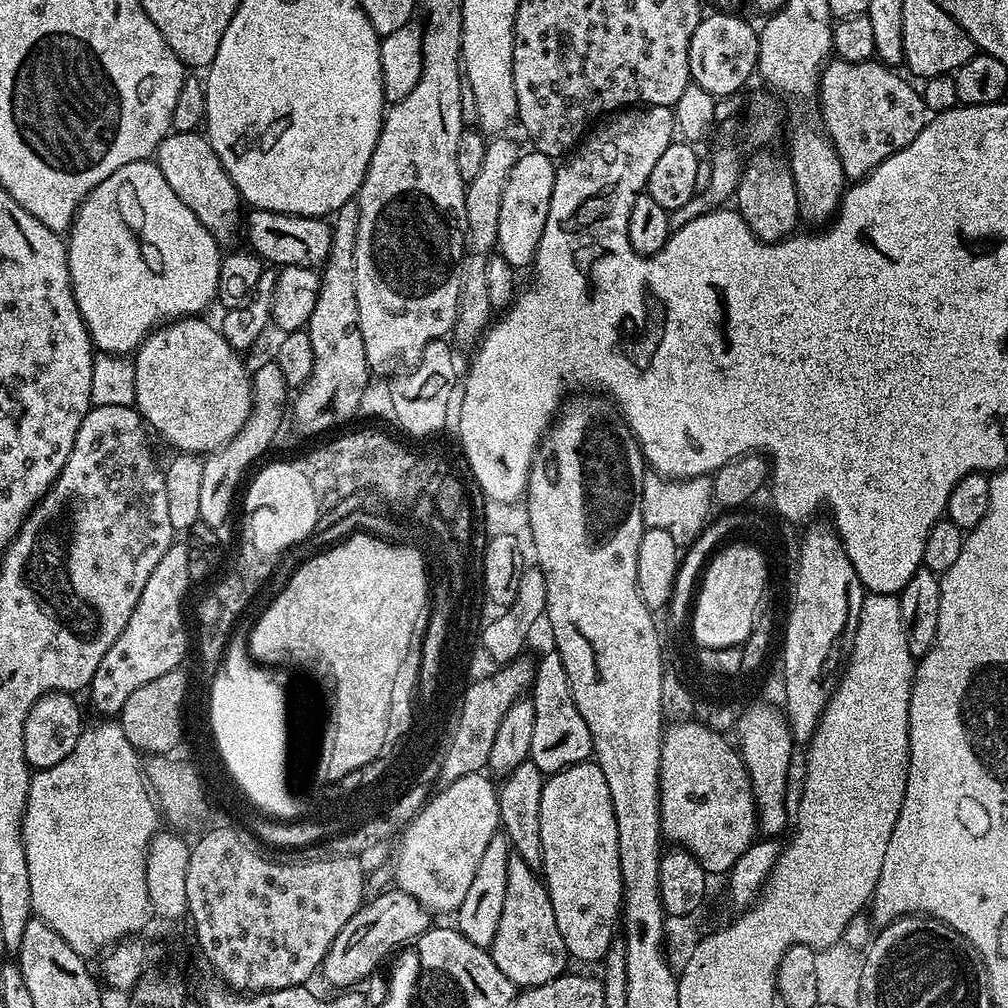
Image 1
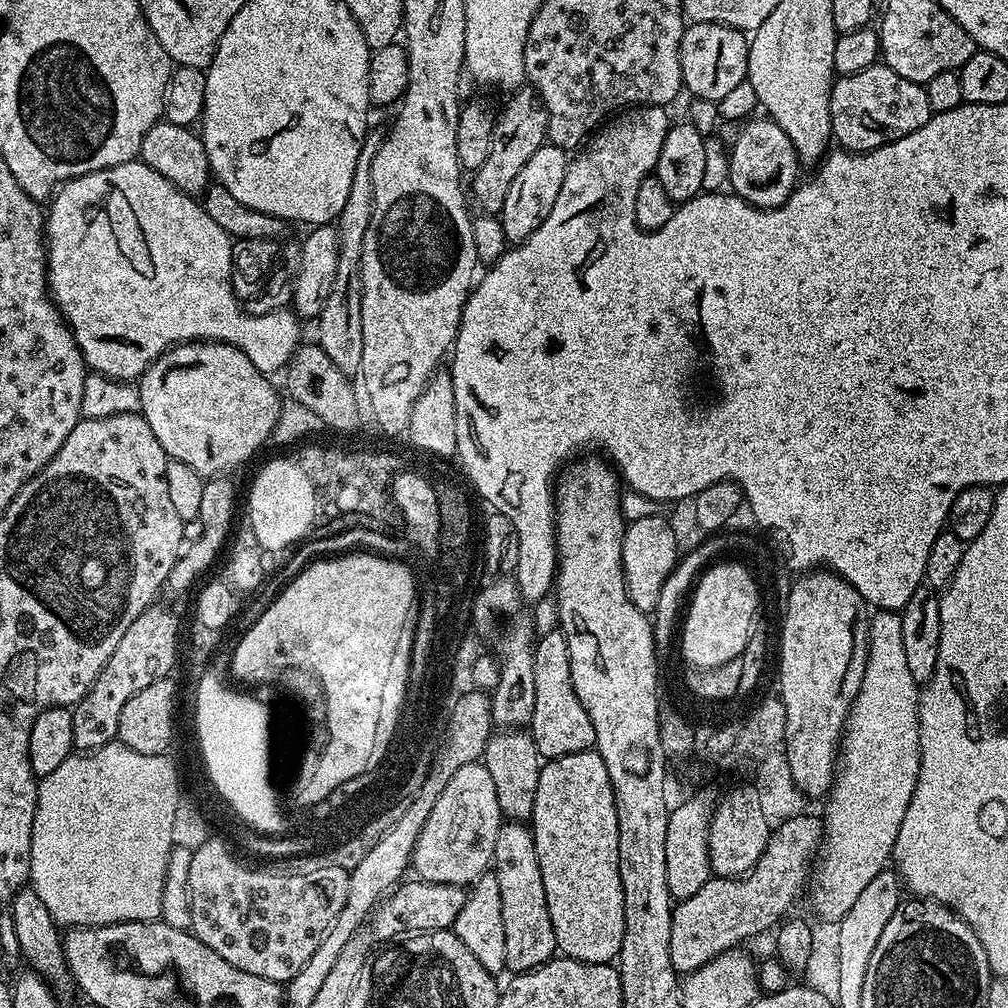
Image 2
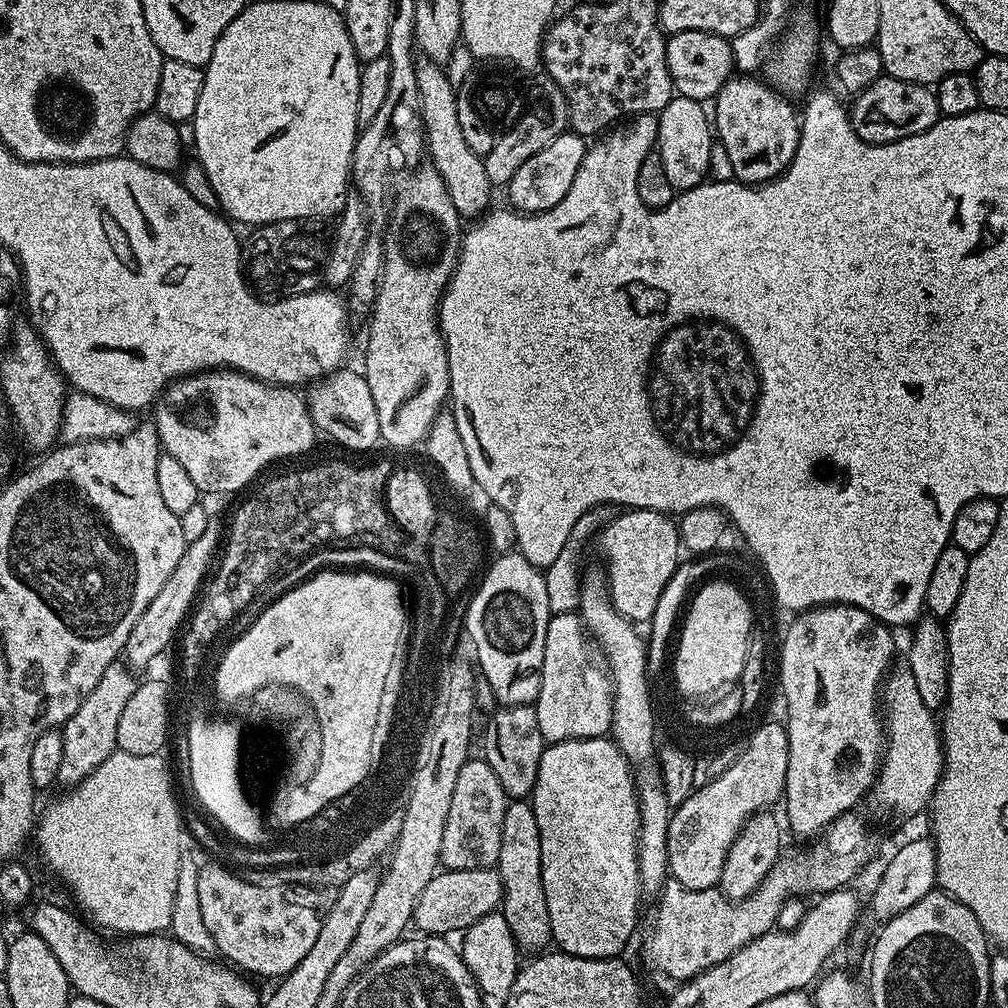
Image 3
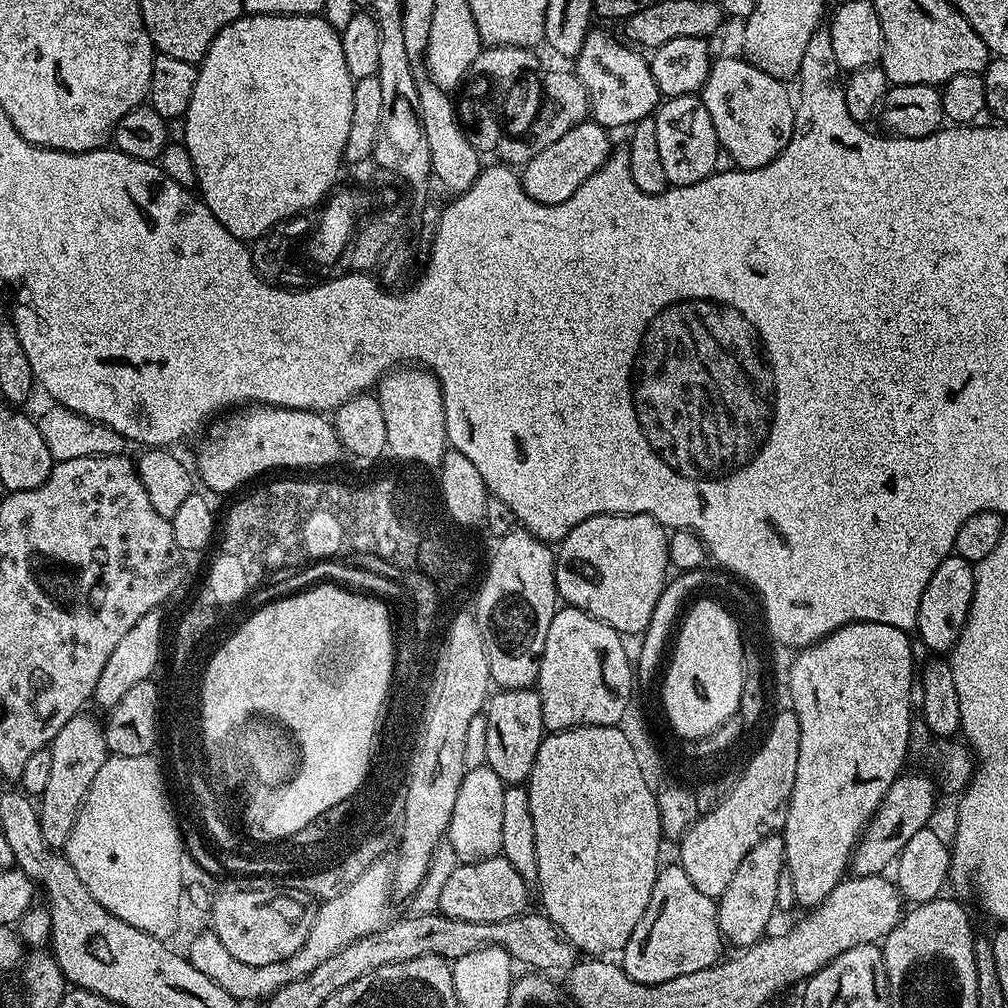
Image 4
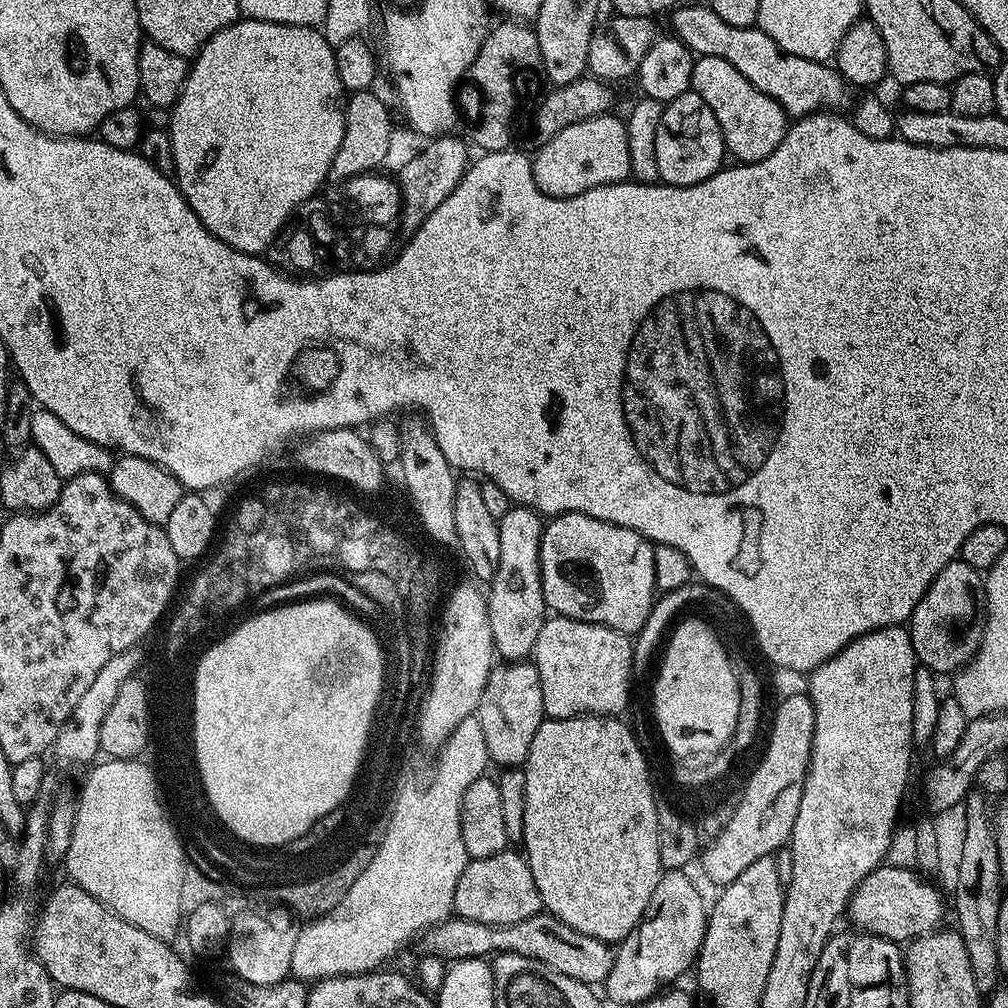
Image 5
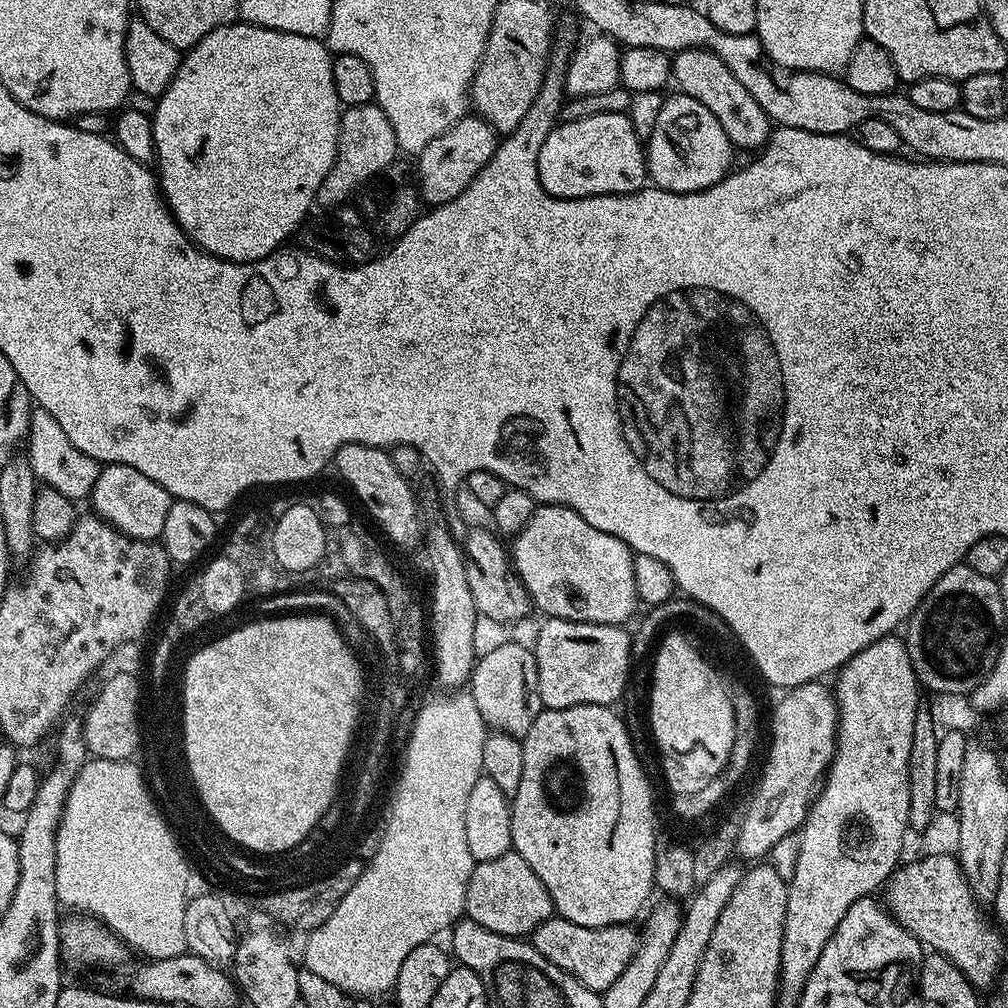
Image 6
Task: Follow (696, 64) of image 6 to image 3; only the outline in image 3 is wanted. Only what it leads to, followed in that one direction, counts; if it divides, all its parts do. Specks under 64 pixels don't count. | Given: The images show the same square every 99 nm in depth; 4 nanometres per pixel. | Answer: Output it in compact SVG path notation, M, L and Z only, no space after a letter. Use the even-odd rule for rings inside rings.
M736 74L726 81L720 93L714 97L714 132L718 144L724 147L724 156L732 167L731 175L741 184L767 184L782 175L790 166L800 145L800 116L792 109L793 101L777 92L771 84L752 74Z

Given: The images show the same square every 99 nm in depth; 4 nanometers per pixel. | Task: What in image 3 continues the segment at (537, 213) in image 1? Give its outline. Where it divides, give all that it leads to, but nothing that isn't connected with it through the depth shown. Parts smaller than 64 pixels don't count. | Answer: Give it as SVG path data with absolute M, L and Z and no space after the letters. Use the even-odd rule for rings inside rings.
M570 130L563 132L558 138L554 138L554 142L550 142L550 146L546 146L546 150L538 150L538 154L526 158L526 162L518 166L514 178L510 178L510 182L506 185L507 191L512 191L507 203L517 212L529 214L545 212L558 206L558 202L566 198L570 182L574 182L574 174L578 174L582 166L585 151L585 137L578 136Z

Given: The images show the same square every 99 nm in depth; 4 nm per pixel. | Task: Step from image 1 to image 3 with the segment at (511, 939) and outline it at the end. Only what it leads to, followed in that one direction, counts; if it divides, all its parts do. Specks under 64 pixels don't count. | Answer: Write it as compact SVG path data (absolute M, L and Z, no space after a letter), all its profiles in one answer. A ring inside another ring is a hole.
M516 798L506 806L506 814L502 818L502 846L494 867L502 878L502 911L510 926L510 934L514 934L517 949L521 953L543 953L553 943L550 910L546 910L546 890L542 890L542 838L538 834L538 818L534 818L534 810L527 799Z

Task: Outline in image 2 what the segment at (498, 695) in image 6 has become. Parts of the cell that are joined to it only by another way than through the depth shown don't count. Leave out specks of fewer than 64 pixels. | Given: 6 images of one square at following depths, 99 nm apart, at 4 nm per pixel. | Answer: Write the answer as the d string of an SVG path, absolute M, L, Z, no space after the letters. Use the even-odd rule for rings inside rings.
M496 730L486 742L482 763L490 770L490 779L498 793L501 817L512 822L528 822L534 810L534 794L538 794L538 774L542 757L528 730Z

